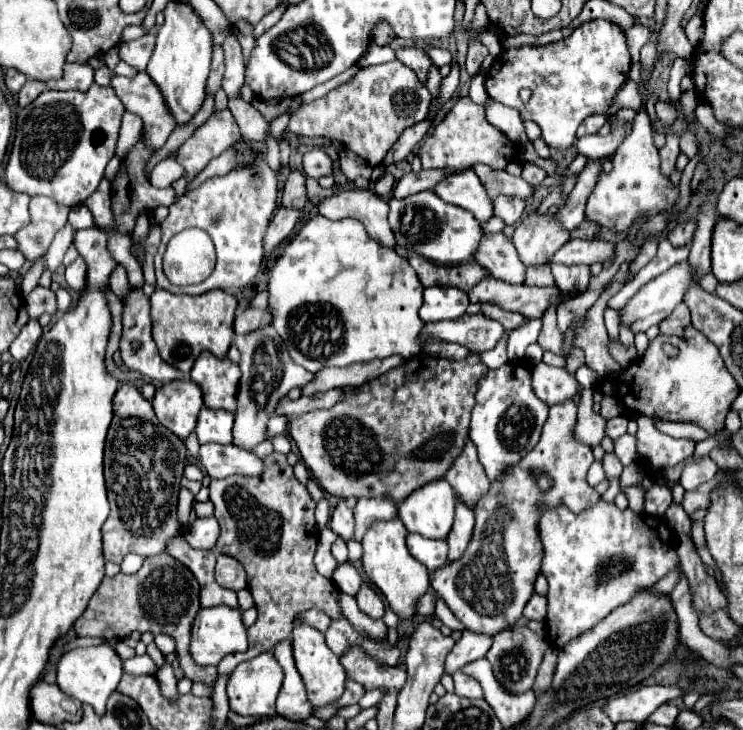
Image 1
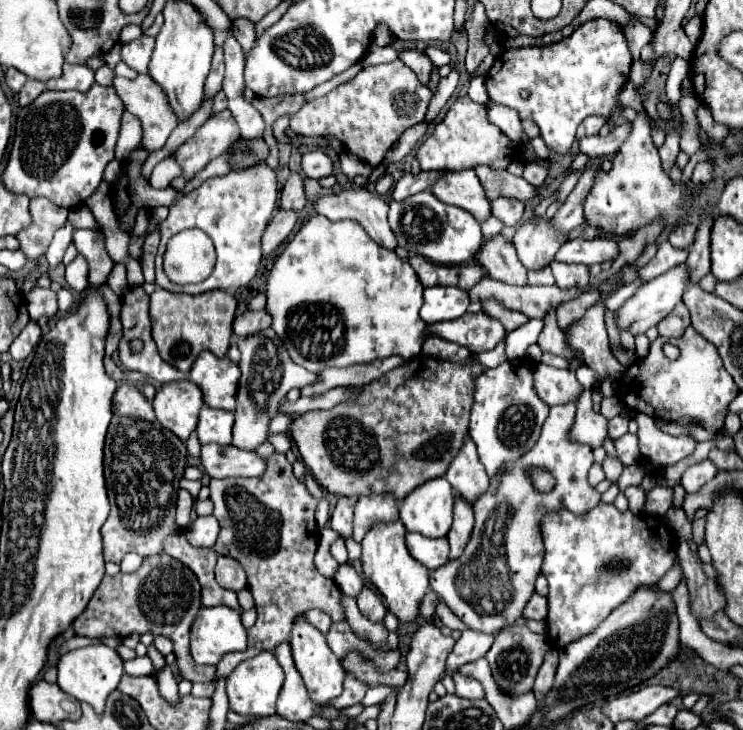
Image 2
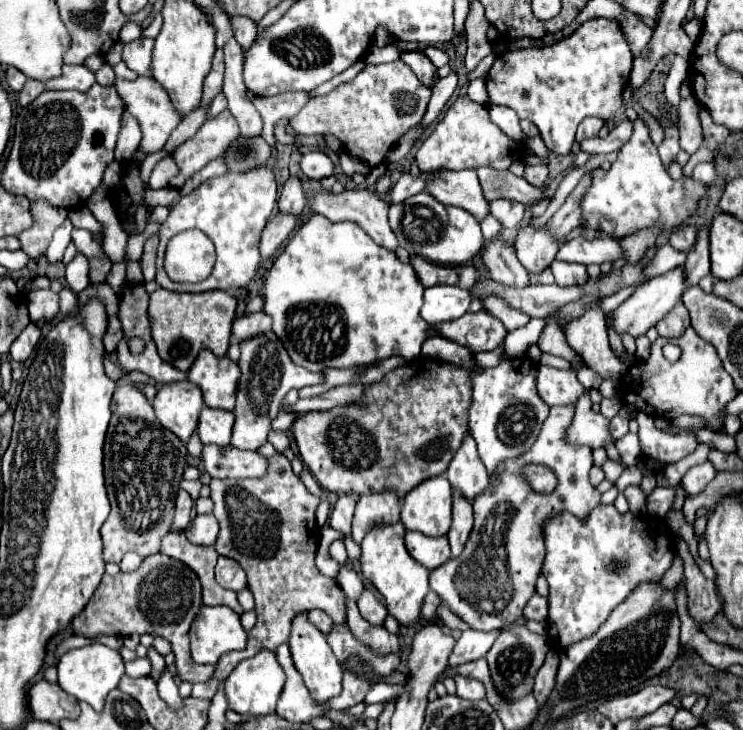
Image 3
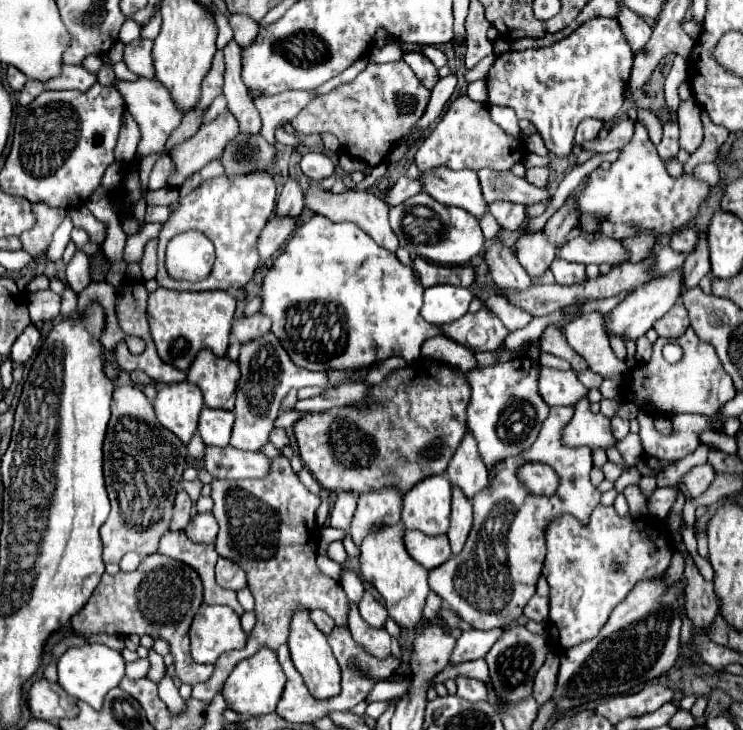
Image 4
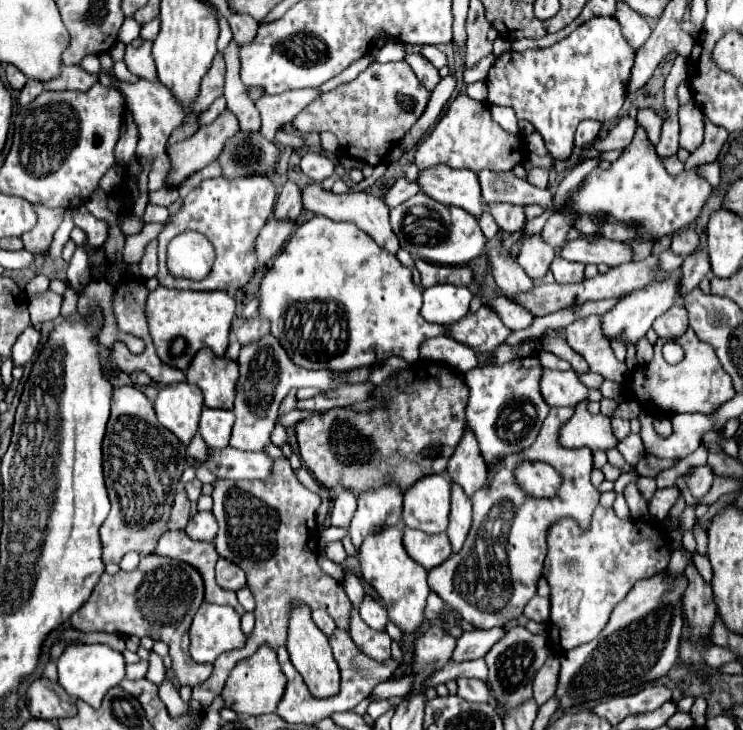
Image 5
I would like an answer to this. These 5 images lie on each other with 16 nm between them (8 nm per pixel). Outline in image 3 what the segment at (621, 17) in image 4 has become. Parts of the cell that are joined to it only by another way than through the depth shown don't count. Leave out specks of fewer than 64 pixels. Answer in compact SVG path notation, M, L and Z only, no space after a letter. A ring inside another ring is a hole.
M624 8L620 24L622 24L622 32L624 32L634 56L638 56L640 50L648 44L648 40L652 36L652 28L648 24L644 24L644 20L640 16L636 16L634 12L630 12L626 8Z

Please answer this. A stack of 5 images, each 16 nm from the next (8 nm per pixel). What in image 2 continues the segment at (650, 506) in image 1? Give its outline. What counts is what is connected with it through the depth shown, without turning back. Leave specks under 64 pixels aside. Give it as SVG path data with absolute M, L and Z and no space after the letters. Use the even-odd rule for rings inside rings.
M654 486L646 496L646 512L656 518L664 518L666 512L672 508L674 490L666 486Z

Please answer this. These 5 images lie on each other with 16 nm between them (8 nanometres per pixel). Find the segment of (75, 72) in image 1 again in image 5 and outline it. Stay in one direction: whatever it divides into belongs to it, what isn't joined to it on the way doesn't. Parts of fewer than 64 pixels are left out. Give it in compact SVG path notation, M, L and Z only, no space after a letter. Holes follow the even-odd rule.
M62 66L58 78L44 82L44 90L88 90L98 82L98 76L80 70L78 66Z

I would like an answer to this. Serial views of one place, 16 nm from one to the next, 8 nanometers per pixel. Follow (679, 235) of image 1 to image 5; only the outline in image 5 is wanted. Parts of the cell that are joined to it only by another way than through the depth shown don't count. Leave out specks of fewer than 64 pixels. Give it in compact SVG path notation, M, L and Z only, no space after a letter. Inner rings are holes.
M684 230L672 236L672 252L678 256L696 254L700 250L700 236L694 230Z

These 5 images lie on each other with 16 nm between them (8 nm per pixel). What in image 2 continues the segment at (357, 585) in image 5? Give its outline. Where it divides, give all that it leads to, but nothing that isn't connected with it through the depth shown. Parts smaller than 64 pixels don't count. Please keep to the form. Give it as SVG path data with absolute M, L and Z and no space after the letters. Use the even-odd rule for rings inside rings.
M342 564L342 566L338 568L338 572L336 572L334 580L336 580L336 584L340 586L340 590L342 590L346 596L354 598L354 600L356 600L356 596L358 596L358 592L360 592L360 588L364 586L364 582L362 582L360 574L358 574L352 566L348 566L348 564Z

